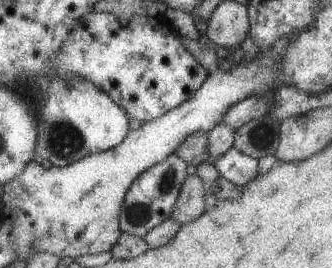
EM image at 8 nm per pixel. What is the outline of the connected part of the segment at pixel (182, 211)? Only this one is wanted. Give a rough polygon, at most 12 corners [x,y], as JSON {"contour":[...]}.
{"contour":[[191,175],[173,218],[183,225],[207,212],[209,184]]}

